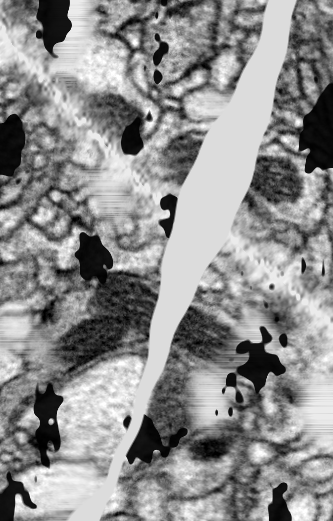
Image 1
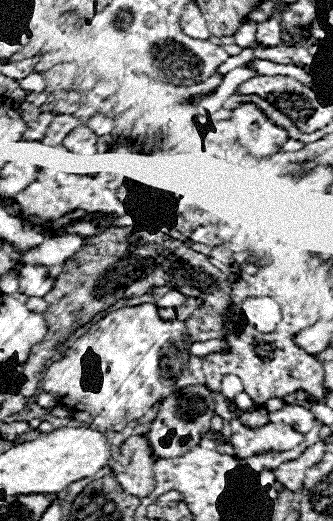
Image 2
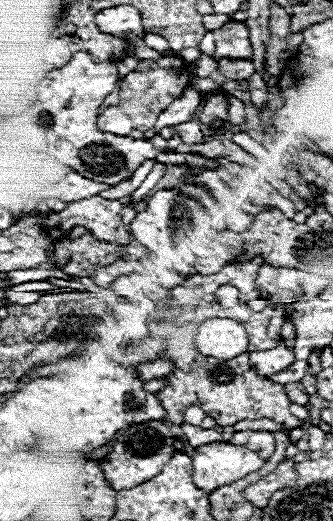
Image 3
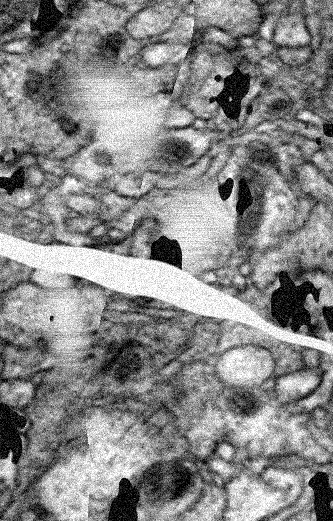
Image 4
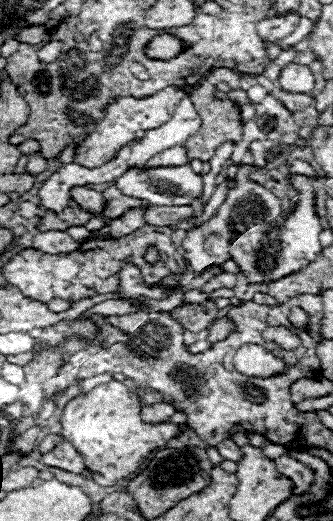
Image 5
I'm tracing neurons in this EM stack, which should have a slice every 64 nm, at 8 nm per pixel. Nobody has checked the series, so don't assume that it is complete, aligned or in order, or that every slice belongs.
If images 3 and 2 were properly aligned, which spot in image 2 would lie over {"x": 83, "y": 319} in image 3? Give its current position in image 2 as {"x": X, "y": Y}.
{"x": 141, "y": 258}

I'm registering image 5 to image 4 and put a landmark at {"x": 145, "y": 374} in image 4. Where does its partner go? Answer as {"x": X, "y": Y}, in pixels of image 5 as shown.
{"x": 166, "y": 354}

